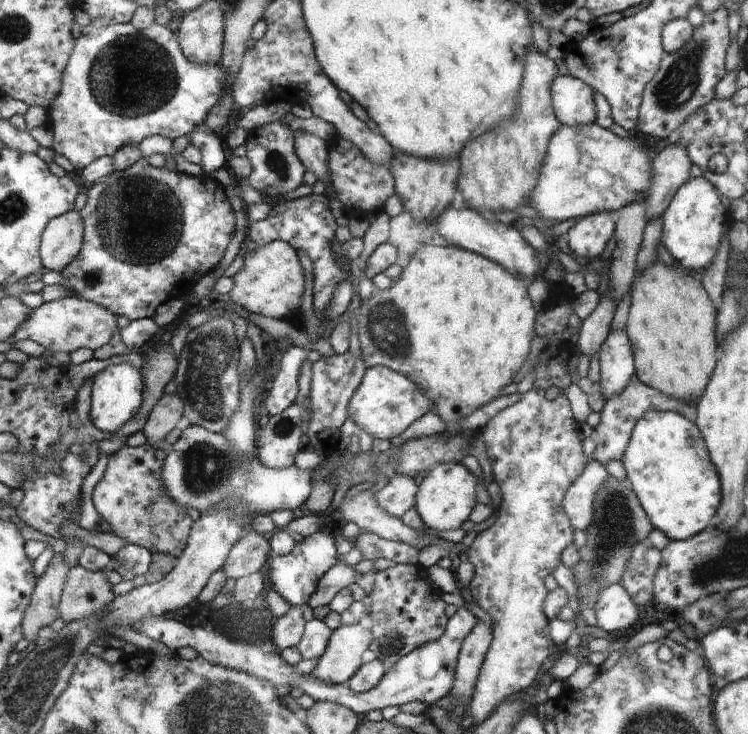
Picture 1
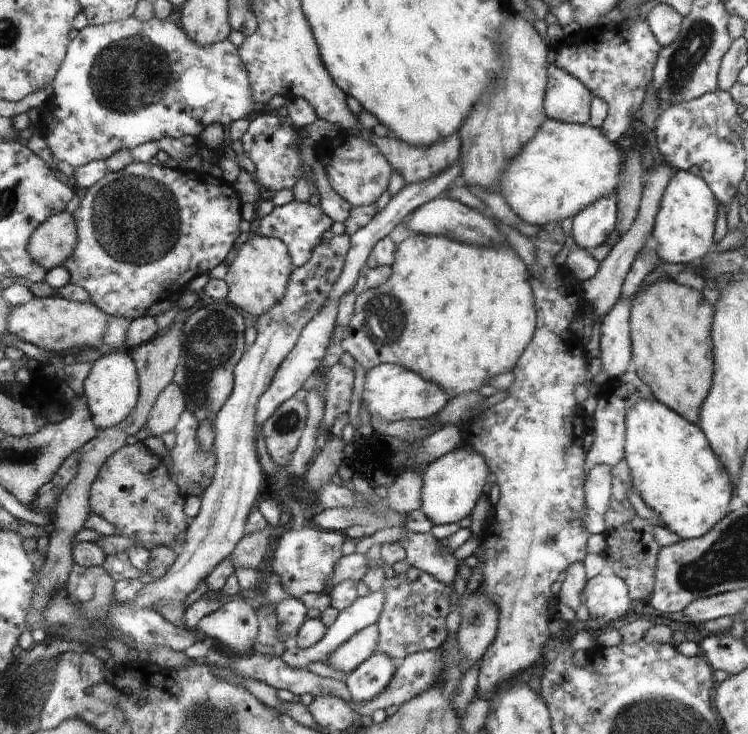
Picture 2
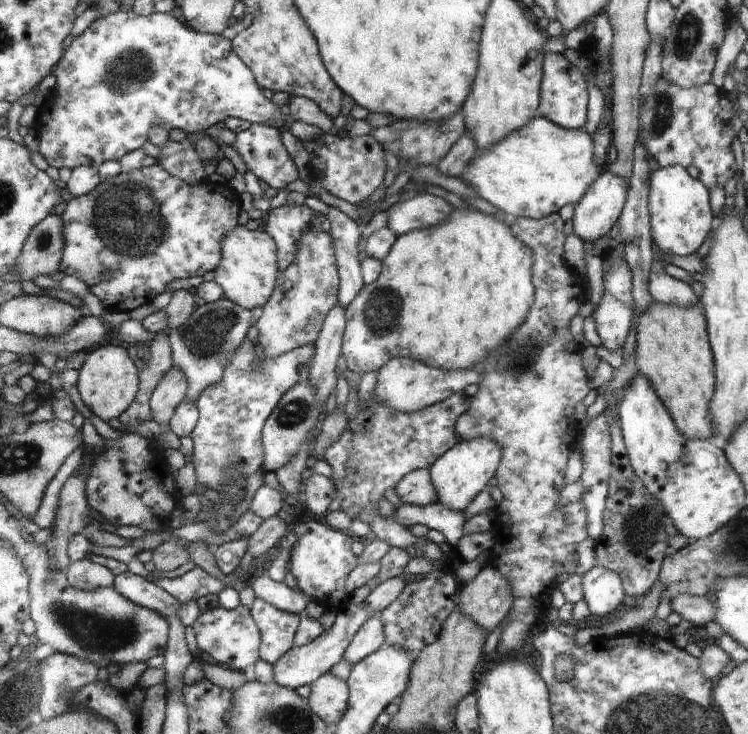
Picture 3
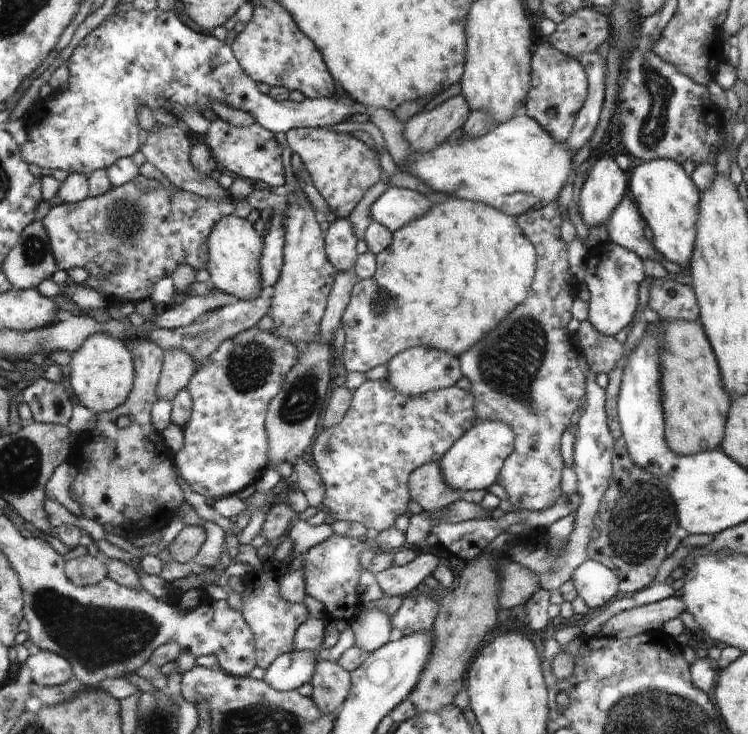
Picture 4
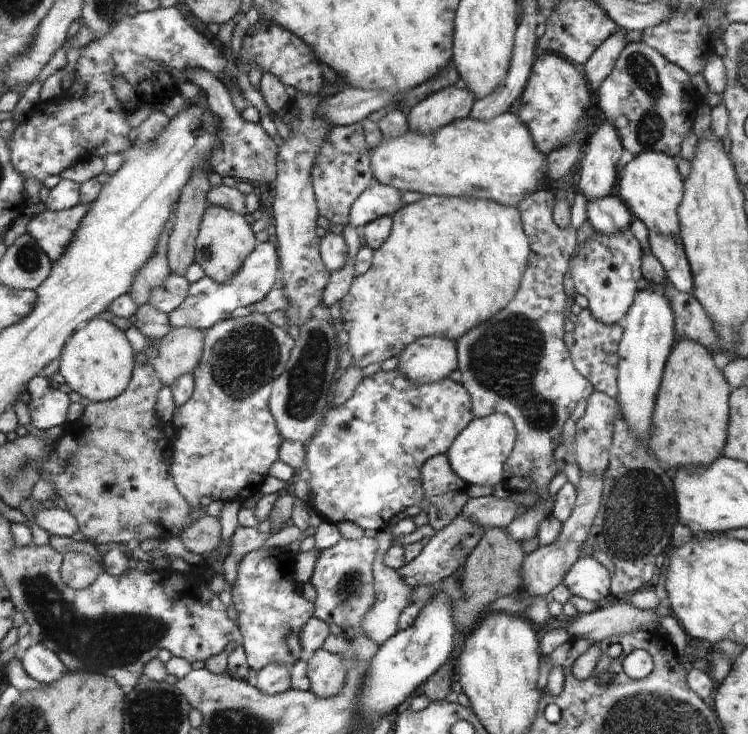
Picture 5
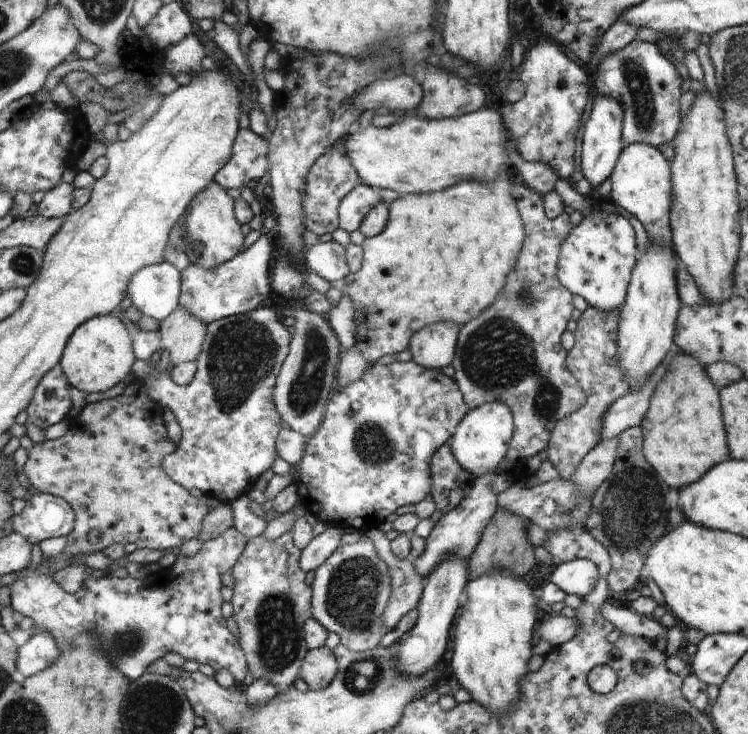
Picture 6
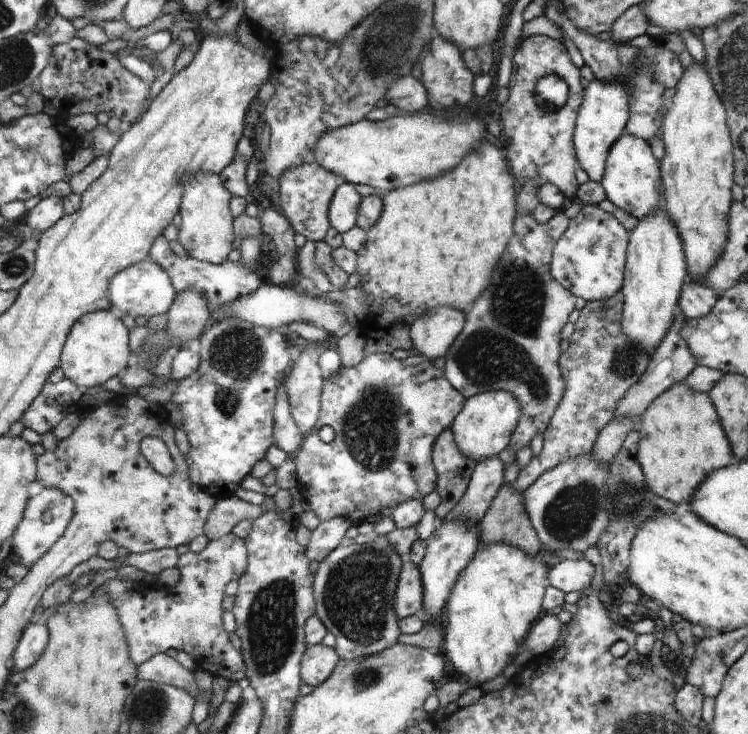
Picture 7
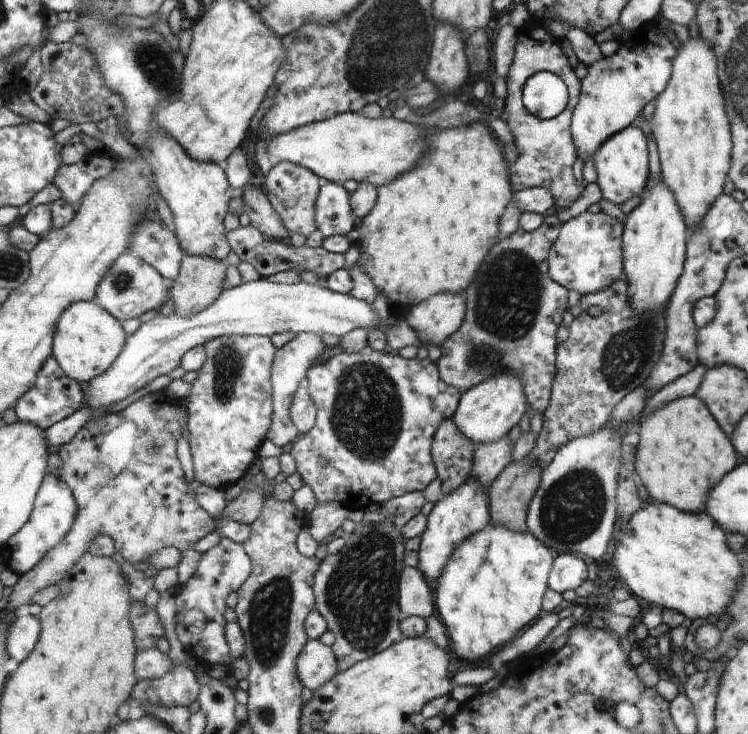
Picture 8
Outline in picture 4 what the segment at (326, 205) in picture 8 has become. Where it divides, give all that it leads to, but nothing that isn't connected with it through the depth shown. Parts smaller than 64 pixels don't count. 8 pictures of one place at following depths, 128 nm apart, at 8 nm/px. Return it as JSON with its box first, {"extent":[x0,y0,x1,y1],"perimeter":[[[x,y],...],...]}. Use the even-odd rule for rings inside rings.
{"extent":[370,187,432,232],"perimeter":[[[389,187],[370,206],[370,219],[394,232],[427,214],[432,205],[424,195],[414,190]]]}

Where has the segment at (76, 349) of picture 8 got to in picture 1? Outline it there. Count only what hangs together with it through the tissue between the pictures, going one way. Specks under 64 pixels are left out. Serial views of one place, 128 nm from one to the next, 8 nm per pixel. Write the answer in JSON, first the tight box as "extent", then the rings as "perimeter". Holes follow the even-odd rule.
{"extent":[92,362,146,434],"perimeter":[[[126,362],[109,364],[108,368],[94,379],[92,420],[100,430],[112,434],[118,432],[127,422],[139,415],[143,406],[146,382],[142,372]]]}

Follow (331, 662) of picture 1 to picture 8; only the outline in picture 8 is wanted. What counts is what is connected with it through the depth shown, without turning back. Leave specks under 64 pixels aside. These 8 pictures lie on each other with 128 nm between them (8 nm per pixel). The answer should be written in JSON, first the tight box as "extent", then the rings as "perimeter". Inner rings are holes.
{"extent":[400,567,436,618],"perimeter":[[[405,567],[400,580],[400,609],[405,617],[429,618],[436,614],[434,592],[419,568]]]}

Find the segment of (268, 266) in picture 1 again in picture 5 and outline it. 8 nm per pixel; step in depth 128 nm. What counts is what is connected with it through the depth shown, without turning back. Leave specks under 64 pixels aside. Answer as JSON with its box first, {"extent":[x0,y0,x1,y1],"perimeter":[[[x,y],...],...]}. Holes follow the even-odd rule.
{"extent":[194,205,255,284],"perimeter":[[[208,205],[199,226],[194,251],[194,263],[204,270],[207,277],[218,284],[230,282],[255,248],[254,234],[242,215],[221,206]]]}

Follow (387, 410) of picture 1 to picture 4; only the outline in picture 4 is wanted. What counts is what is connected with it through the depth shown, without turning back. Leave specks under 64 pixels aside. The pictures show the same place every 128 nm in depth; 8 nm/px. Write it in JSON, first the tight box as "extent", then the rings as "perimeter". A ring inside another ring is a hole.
{"extent":[387,346,462,395],"perimeter":[[[418,346],[408,348],[396,355],[388,365],[387,380],[400,393],[422,395],[429,391],[452,387],[462,376],[460,358],[442,349]]]}

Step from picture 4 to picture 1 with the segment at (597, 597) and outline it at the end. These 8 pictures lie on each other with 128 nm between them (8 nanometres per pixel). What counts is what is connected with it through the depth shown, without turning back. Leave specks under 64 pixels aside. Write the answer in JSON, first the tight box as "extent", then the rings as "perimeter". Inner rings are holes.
{"extent":[594,584,638,632],"perimeter":[[[610,584],[604,588],[594,604],[597,626],[608,632],[636,628],[638,606],[622,584]]]}

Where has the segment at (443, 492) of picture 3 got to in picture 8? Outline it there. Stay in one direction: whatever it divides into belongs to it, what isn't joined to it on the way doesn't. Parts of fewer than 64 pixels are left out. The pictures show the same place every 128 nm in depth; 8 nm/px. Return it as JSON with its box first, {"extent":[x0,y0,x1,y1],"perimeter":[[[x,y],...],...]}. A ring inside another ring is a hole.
{"extent":[451,373,526,443],"perimeter":[[[502,373],[462,392],[458,410],[451,417],[469,439],[476,443],[492,443],[508,435],[508,430],[520,422],[526,412],[525,384],[514,373]]]}

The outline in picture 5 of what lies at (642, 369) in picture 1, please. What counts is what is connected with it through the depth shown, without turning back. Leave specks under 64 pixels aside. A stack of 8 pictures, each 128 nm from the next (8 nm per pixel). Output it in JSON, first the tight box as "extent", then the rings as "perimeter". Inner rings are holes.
{"extent":[648,336,732,468],"perimeter":[[[676,336],[675,346],[663,371],[662,386],[656,396],[652,432],[648,442],[649,452],[664,462],[664,468],[684,468],[684,466],[710,466],[718,456],[723,455],[726,444],[726,430],[730,430],[730,396],[732,388],[723,372],[714,362],[712,352],[694,340],[680,340]]]}

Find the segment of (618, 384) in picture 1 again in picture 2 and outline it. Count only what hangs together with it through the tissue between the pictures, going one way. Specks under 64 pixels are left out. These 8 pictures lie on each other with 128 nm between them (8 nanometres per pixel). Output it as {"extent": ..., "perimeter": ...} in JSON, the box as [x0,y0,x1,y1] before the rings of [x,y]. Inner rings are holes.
{"extent":[601,300,631,379],"perimeter":[[[620,300],[604,316],[601,322],[601,369],[609,379],[620,378],[630,370],[631,348],[631,300]]]}

